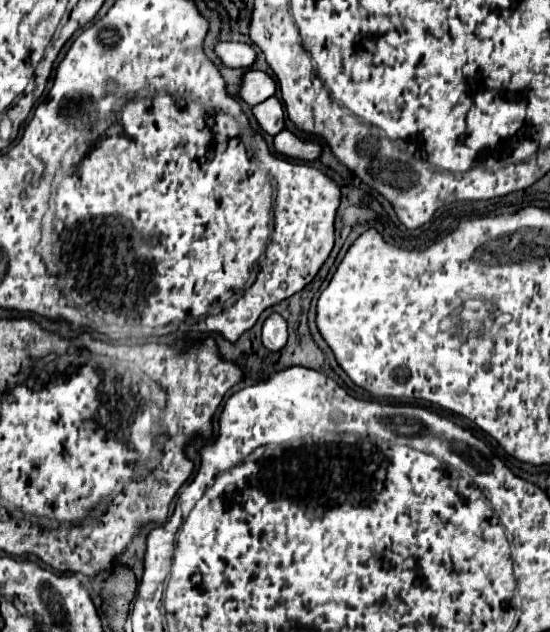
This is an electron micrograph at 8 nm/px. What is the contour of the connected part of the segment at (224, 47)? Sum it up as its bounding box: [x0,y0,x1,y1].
[214,42,256,68]

